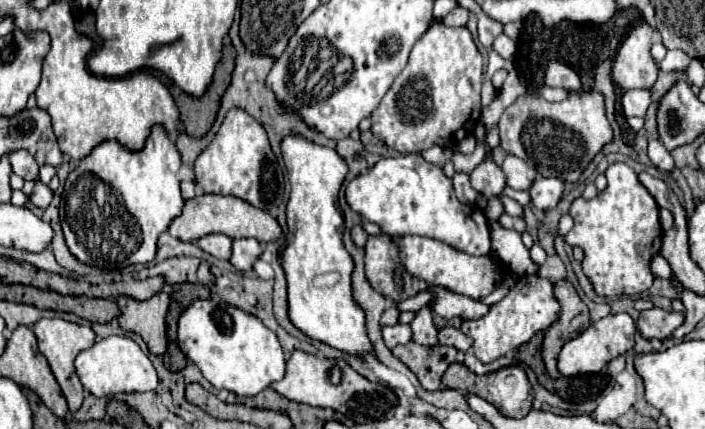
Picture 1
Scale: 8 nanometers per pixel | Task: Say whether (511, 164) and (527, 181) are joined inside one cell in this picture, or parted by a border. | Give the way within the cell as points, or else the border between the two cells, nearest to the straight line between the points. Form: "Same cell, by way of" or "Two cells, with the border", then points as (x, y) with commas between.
Same cell, by way of (525, 181)

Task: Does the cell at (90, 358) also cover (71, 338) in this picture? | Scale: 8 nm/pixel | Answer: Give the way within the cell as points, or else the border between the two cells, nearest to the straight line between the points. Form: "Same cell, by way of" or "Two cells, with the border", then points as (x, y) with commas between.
Two cells, with the border (85, 391), (75, 371), (74, 362), (77, 355), (81, 351), (92, 347), (97, 339)

